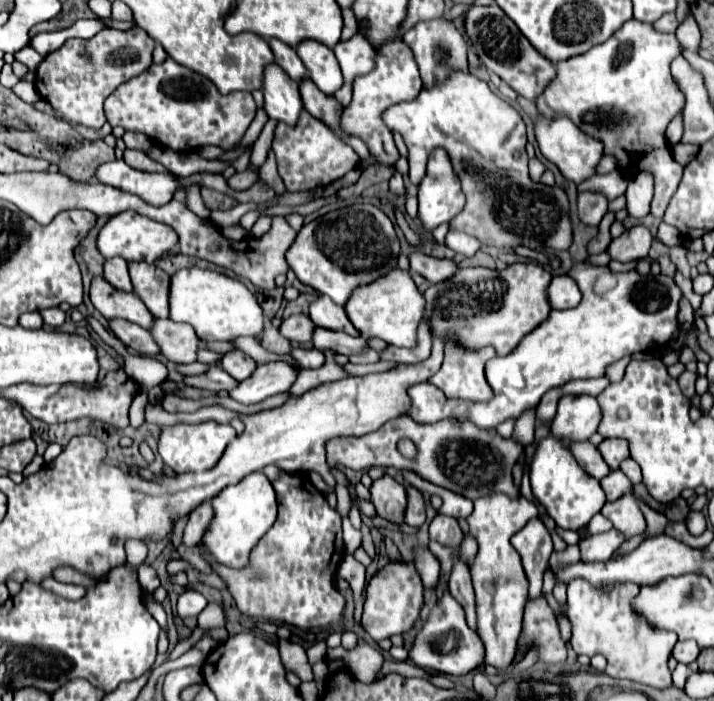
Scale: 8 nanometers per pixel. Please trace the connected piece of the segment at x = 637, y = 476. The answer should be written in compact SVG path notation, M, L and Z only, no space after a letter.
M626 459L622 465L620 465L620 469L624 471L624 475L634 483L634 485L638 485L640 481L642 481L642 473L640 473L640 467L632 461L632 459Z

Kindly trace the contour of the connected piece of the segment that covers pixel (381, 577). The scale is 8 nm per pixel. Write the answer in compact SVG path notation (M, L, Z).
M388 563L366 585L366 603L362 615L364 631L378 643L392 635L412 629L422 607L422 581L412 563Z

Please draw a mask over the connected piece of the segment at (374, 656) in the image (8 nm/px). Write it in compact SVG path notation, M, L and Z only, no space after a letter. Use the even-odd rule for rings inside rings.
M359 638L356 647L350 651L344 647L327 648L326 656L342 659L346 667L350 667L350 671L356 673L356 679L360 683L372 683L376 679L376 671L382 667L382 661L384 661L380 651L374 651L374 647L363 638Z

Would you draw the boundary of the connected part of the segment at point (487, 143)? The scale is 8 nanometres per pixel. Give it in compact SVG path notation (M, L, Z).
M454 69L444 81L438 81L430 89L422 89L420 95L412 101L398 103L384 111L384 123L390 131L398 131L404 137L408 147L410 163L410 181L420 183L426 173L426 159L432 149L442 147L450 153L454 169L462 181L466 195L464 211L450 221L450 229L464 231L482 239L484 245L496 247L514 247L526 245L530 249L568 249L572 243L572 227L568 217L568 197L560 187L536 185L528 177L528 155L526 155L526 127L522 117L514 107L504 103L494 95L482 79L472 71Z

